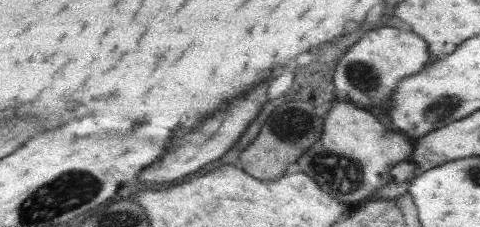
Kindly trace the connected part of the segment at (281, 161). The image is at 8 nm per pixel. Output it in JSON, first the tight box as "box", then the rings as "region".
{"box":[239,110,329,181],"region":[[[315,110],[315,114],[317,114],[317,130],[313,128],[307,136],[299,138],[297,144],[281,140],[281,136],[277,136],[271,130],[271,124],[265,124],[263,130],[258,133],[252,143],[241,152],[239,159],[242,162],[242,169],[250,173],[251,176],[259,176],[261,181],[275,181],[281,178],[289,171],[291,166],[295,166],[295,162],[299,162],[299,158],[301,158],[301,154],[305,154],[305,150],[309,150],[313,144],[317,144],[321,140],[323,126],[325,126],[325,116],[328,116],[328,112],[329,110]]]}

